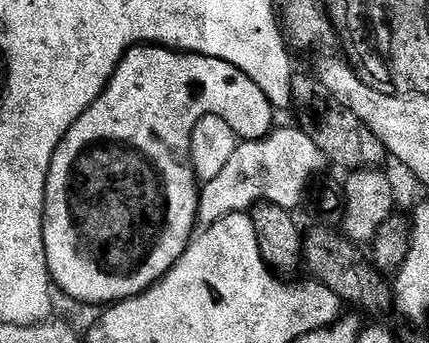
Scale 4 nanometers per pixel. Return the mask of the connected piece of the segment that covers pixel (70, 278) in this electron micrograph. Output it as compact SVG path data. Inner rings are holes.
M157 45L136 46L122 58L113 77L108 81L108 85L100 93L100 97L96 97L94 104L74 122L72 129L68 129L68 133L60 141L60 145L52 157L52 165L48 169L44 217L42 218L44 249L48 257L50 278L53 286L59 292L62 290L68 298L75 299L78 303L102 303L101 305L121 303L123 299L143 295L149 287L155 287L174 268L176 261L180 261L180 257L186 251L186 246L195 238L194 227L196 228L198 223L198 191L196 190L194 168L190 166L189 161L190 142L196 125L209 115L215 115L228 121L230 128L242 141L262 139L276 127L276 122L274 123L276 109L268 101L268 97L262 92L260 85L256 85L256 81L252 81L252 77L248 77L240 69L228 65L228 61ZM130 147L142 155L130 155Z

